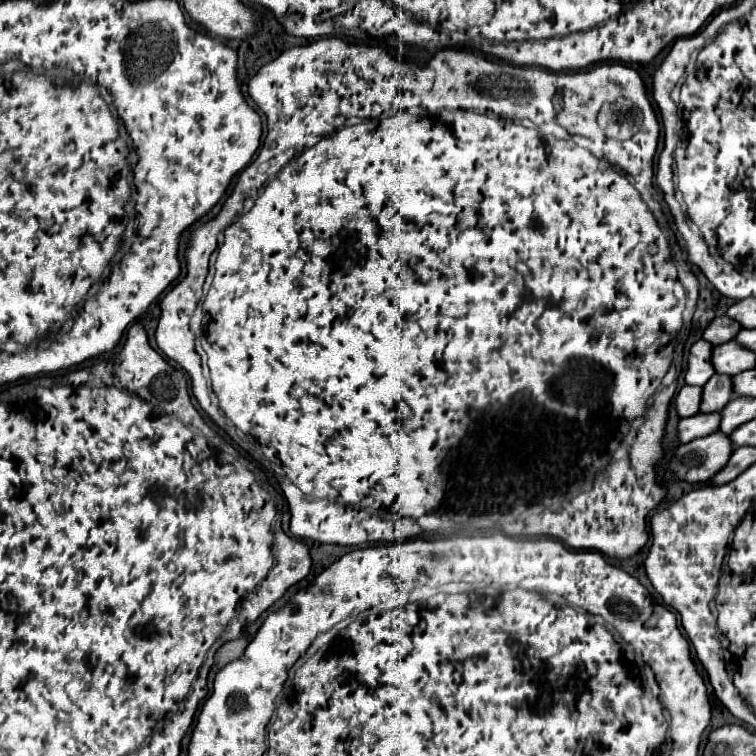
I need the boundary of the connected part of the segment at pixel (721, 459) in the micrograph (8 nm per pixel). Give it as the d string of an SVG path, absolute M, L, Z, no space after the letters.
M715 432L679 446L669 464L669 470L677 478L691 484L707 482L727 464L731 452L731 438Z

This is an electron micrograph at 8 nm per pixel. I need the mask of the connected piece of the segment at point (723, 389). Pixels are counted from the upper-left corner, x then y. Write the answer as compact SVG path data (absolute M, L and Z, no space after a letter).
M713 374L709 382L703 386L703 402L701 412L719 412L733 398L731 392L731 376Z

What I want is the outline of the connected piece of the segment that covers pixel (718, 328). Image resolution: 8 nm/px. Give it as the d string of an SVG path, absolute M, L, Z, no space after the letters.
M719 316L705 328L703 340L717 346L717 344L733 340L739 334L739 330L741 330L741 324L737 324L737 320L731 320L729 316Z

